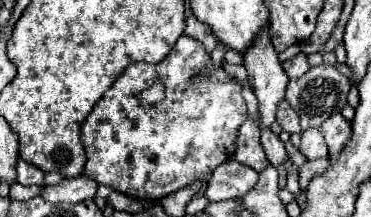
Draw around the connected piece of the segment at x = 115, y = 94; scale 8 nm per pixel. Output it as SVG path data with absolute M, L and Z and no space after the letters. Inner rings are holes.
M181 36L167 58L159 64L135 62L127 66L95 104L81 128L81 140L87 152L85 176L139 200L161 200L195 180L209 180L213 170L233 156L237 130L245 122L245 116L247 106L241 96L241 86L223 68L211 64L201 42ZM157 80L165 86L165 100L161 104L147 104L139 94Z

